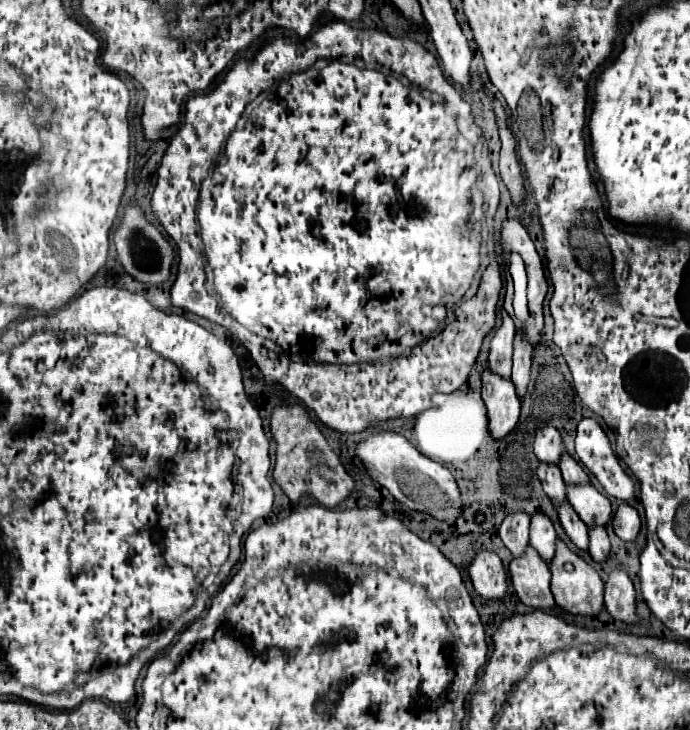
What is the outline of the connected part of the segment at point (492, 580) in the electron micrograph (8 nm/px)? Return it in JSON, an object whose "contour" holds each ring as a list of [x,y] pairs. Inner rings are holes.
{"contour":[[[476,550],[468,566],[474,590],[484,598],[502,598],[506,594],[506,570],[496,552]]]}

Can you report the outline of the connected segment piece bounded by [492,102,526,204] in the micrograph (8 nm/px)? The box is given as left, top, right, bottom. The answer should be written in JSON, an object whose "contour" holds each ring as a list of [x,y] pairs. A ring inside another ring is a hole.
{"contour":[[[494,102],[492,104],[494,112],[496,112],[496,118],[498,118],[498,124],[500,124],[500,140],[502,140],[502,150],[500,150],[500,174],[502,174],[502,180],[504,184],[508,186],[508,190],[512,192],[512,200],[516,204],[520,204],[524,200],[524,194],[526,194],[526,188],[522,186],[522,174],[520,174],[520,164],[518,164],[518,158],[514,154],[514,146],[516,146],[516,138],[512,136],[510,130],[506,130],[506,112],[502,108],[500,102]]]}

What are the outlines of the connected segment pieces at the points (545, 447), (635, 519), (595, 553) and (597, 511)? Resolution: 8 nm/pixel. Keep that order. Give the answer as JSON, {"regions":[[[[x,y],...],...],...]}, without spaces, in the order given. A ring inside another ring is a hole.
{"regions":[[[[540,426],[534,434],[534,454],[538,456],[540,462],[550,462],[558,464],[560,454],[562,454],[562,438],[560,432],[554,426]]],[[[620,502],[618,510],[614,512],[612,526],[614,526],[614,532],[622,540],[626,540],[626,542],[634,540],[640,532],[640,516],[638,516],[636,508],[632,508],[628,502]]],[[[592,526],[592,528],[588,528],[588,536],[590,536],[590,544],[588,544],[590,556],[592,556],[596,562],[606,560],[608,552],[610,552],[610,542],[608,542],[606,528]]],[[[566,484],[568,502],[574,506],[578,516],[586,522],[586,526],[592,524],[606,524],[610,520],[610,500],[602,496],[592,484]]]]}

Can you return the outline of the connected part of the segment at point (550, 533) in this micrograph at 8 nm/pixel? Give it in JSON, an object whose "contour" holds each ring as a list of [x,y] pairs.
{"contour":[[[538,510],[530,522],[530,544],[540,552],[540,556],[546,562],[550,562],[554,556],[554,542],[556,542],[556,530],[550,518],[542,510]]]}

